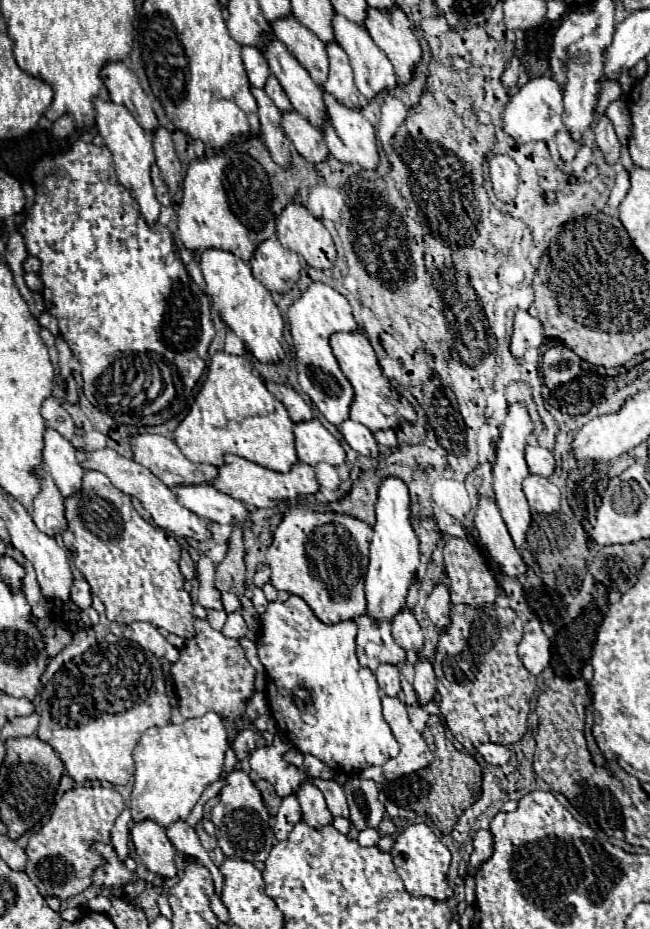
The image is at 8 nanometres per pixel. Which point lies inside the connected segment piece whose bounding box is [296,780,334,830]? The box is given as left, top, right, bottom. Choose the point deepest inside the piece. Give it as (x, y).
(315, 813)

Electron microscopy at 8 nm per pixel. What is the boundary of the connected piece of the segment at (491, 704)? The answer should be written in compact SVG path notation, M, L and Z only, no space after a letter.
M456 604L450 610L450 618L452 618L452 624L444 634L440 634L440 640L436 646L436 660L434 660L436 688L442 698L440 712L448 728L466 750L478 748L484 742L494 742L504 746L520 742L526 732L530 698L536 688L536 676L532 676L524 668L516 652L522 640L524 622L518 618L518 614L512 608L502 608L496 604L484 604L478 608L468 604Z

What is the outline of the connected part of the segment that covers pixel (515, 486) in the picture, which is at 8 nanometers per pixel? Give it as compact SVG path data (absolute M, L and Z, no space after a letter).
M522 402L510 404L508 406L508 414L504 420L504 428L500 434L500 442L496 448L496 462L492 466L494 472L494 492L496 492L496 504L502 512L502 518L508 526L508 532L516 544L516 548L522 548L524 540L526 540L526 530L532 522L530 508L528 508L528 500L522 492L522 480L530 474L526 460L524 460L524 448L526 448L526 438L534 432L534 424L530 420L530 414L526 410L526 406Z

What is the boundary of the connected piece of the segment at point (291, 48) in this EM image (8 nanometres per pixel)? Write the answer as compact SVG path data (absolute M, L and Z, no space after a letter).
M294 16L274 22L272 30L276 38L280 38L284 46L288 46L288 52L306 68L312 80L322 86L328 78L328 54L318 36L306 30Z

